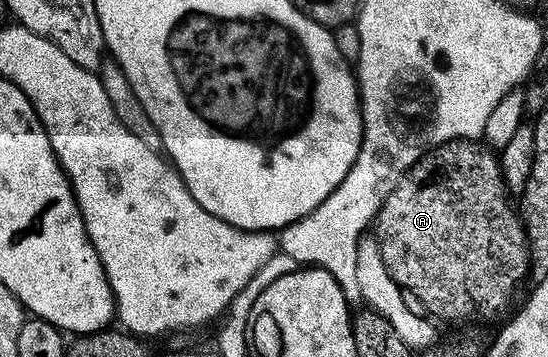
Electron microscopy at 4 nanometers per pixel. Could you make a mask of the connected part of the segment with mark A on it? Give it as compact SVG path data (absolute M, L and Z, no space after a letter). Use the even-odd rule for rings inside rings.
M474 139L446 141L443 145L438 145L433 151L427 153L425 157L421 157L414 166L403 173L400 193L401 189L402 201L391 199L384 202L382 212L376 221L377 229L379 228L376 247L384 259L384 267L388 267L388 275L392 275L392 279L401 289L412 291L424 303L429 316L439 322L441 322L440 320L470 321L473 317L494 317L497 313L504 312L509 307L510 300L513 299L514 292L518 289L518 284L525 279L526 272L530 269L530 249L532 250L532 245L528 240L528 230L515 202L514 205L510 202L512 194L506 188L506 181L502 177L499 154L489 145L479 143Z

